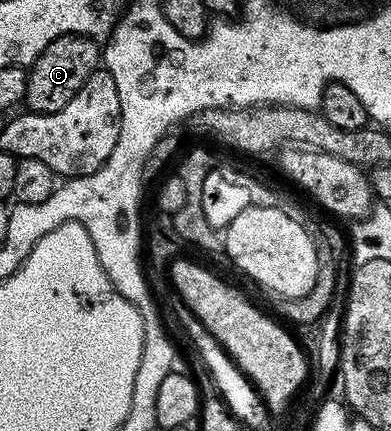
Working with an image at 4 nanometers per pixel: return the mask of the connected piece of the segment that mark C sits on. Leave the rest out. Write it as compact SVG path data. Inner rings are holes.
M63 34L56 37L31 63L25 105L31 113L58 112L81 90L82 84L96 72L102 58L99 43L88 35Z

